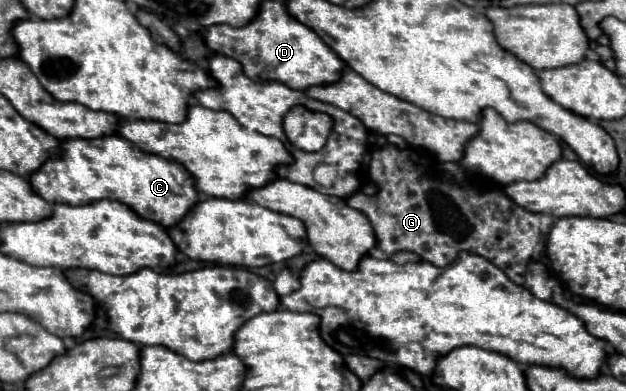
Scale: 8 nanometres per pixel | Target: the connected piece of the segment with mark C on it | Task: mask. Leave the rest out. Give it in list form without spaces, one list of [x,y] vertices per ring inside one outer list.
[[[104,136],[98,140],[82,140],[82,138],[66,140],[62,144],[62,154],[56,160],[48,160],[38,172],[34,172],[30,178],[30,184],[44,200],[48,200],[52,204],[64,202],[64,204],[72,204],[72,206],[82,206],[82,204],[90,204],[90,202],[104,200],[104,198],[118,200],[118,202],[130,206],[142,218],[156,220],[158,224],[162,224],[166,228],[180,222],[180,218],[184,218],[192,210],[192,206],[198,204],[196,180],[180,162],[142,152],[140,148],[136,148],[132,142],[128,142],[122,136]]]

